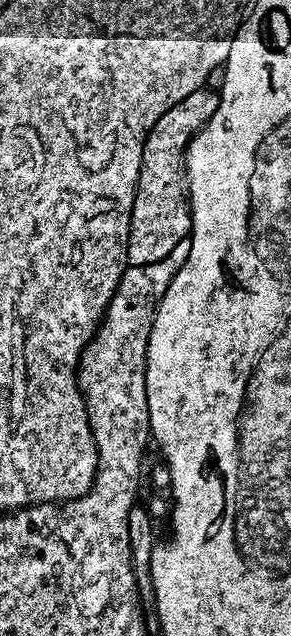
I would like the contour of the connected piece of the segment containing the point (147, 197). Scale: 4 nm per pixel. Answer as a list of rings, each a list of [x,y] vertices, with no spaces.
[[[201,88],[190,92],[186,100],[178,100],[174,108],[170,108],[150,128],[142,148],[142,164],[140,175],[136,181],[136,195],[134,208],[130,216],[130,232],[128,233],[128,265],[145,266],[155,264],[166,256],[170,256],[178,248],[180,242],[185,241],[192,232],[192,207],[188,204],[188,188],[186,185],[186,171],[184,156],[188,152],[188,145],[194,135],[218,112],[220,103],[219,93],[215,89]]]

